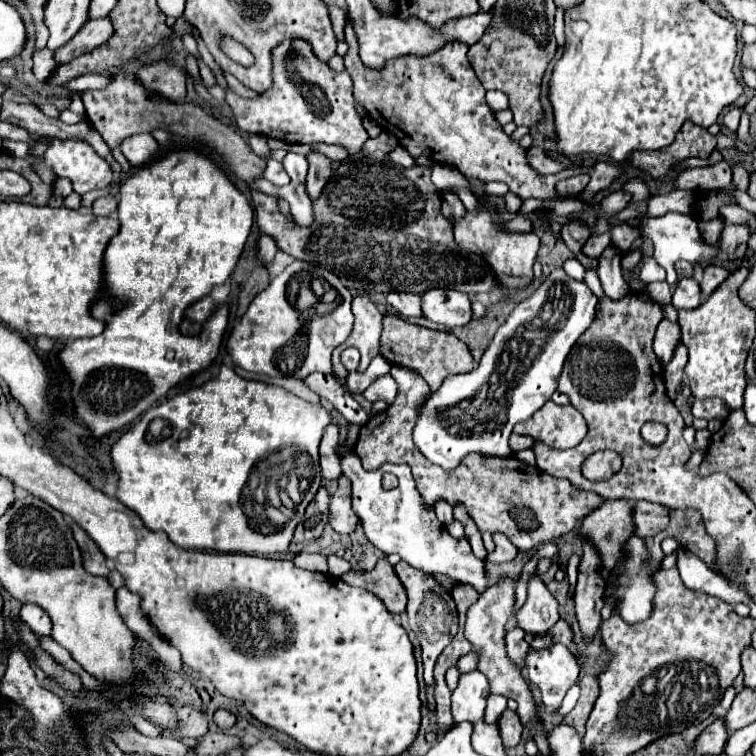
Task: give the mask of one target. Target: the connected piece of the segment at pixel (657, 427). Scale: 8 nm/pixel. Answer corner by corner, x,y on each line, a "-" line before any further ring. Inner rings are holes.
647,422
643,428
643,438
649,442
649,444
661,444
667,436
667,428
663,424
657,424
657,422

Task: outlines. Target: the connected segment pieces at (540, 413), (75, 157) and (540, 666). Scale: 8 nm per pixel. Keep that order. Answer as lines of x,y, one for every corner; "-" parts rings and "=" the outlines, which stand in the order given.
549,400
527,422
515,424
513,432
533,436
551,448
565,450
577,446
585,438
587,424
573,406
557,406
=
51,138
45,150
45,164
49,164
57,176
69,178
77,194
111,184
111,166
81,140
=
553,644
547,650
529,648
525,656
525,672
529,682
539,688
541,702
545,708
557,710
567,690
579,682
579,666
563,644

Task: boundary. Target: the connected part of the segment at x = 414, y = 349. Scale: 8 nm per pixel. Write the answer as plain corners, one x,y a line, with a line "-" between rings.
393,314
383,316
381,354
391,364
403,364
403,366
417,370
427,380
431,390
437,390
441,386
441,382
451,374
461,374
461,372
473,370
473,358
469,354
469,348
457,336
453,336
451,332
439,332
439,330
429,330
429,328
411,324

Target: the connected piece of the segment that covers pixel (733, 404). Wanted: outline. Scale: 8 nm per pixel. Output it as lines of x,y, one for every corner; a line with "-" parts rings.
739,268
699,308
679,310
681,340
689,350
685,374
689,378
693,398
721,398
729,410
743,406
743,392
747,386
743,366
747,350
755,338
755,310
747,308
737,296
745,278
747,268

